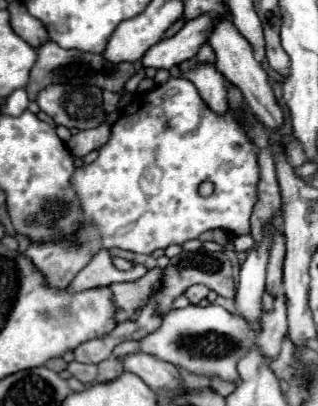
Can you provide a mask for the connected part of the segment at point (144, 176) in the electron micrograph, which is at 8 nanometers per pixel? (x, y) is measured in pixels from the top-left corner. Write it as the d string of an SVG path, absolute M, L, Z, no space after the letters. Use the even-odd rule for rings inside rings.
M170 77L166 83L138 93L110 127L110 139L98 149L98 157L88 165L76 167L70 179L70 187L80 199L84 225L68 239L32 243L26 249L26 257L44 273L48 285L66 289L76 273L84 269L100 249L116 247L148 255L154 249L166 249L168 245L182 245L188 239L198 239L210 229L224 229L234 237L248 235L250 215L258 201L260 149L248 139L236 115L238 111L234 109L228 109L224 115L214 113L202 101L194 83L184 77ZM204 181L212 181L214 185L210 197L198 195L198 185Z

